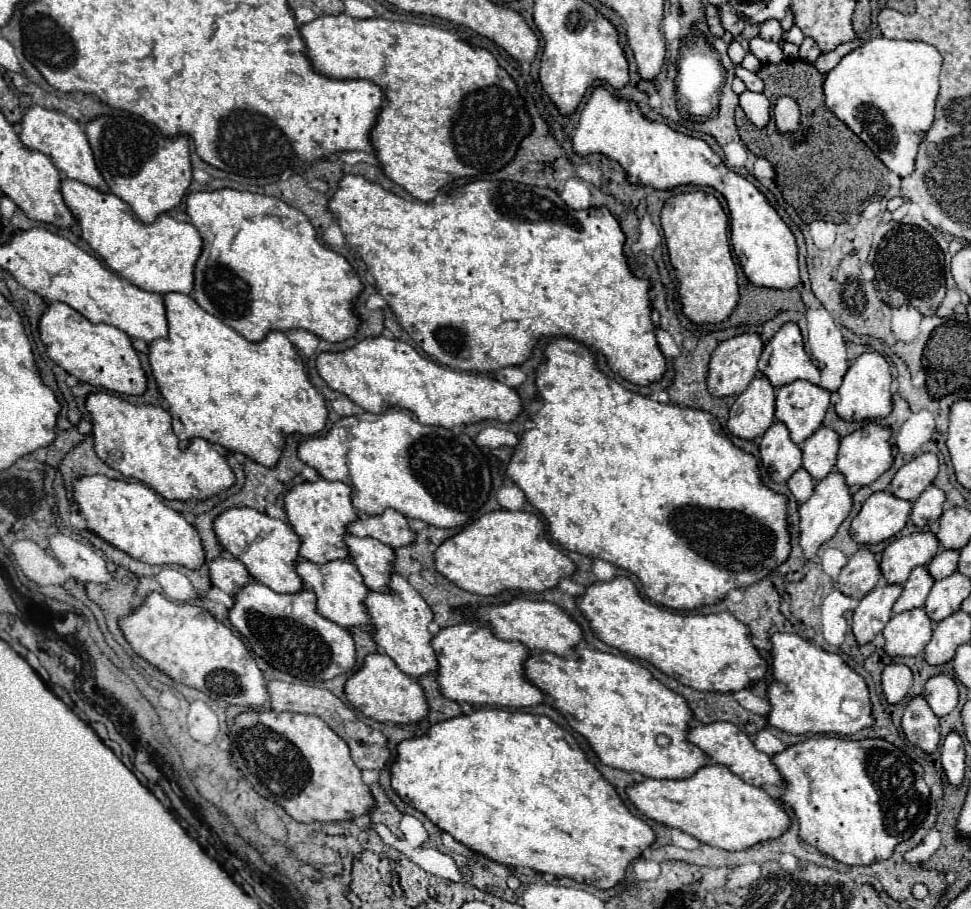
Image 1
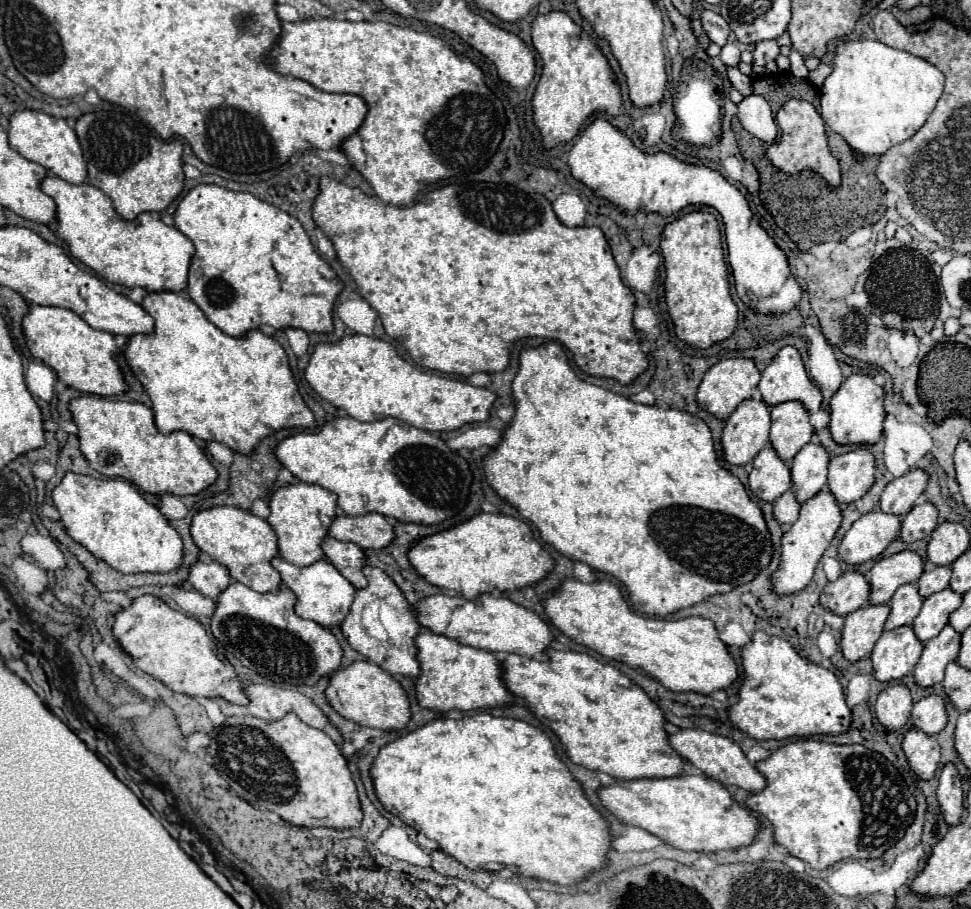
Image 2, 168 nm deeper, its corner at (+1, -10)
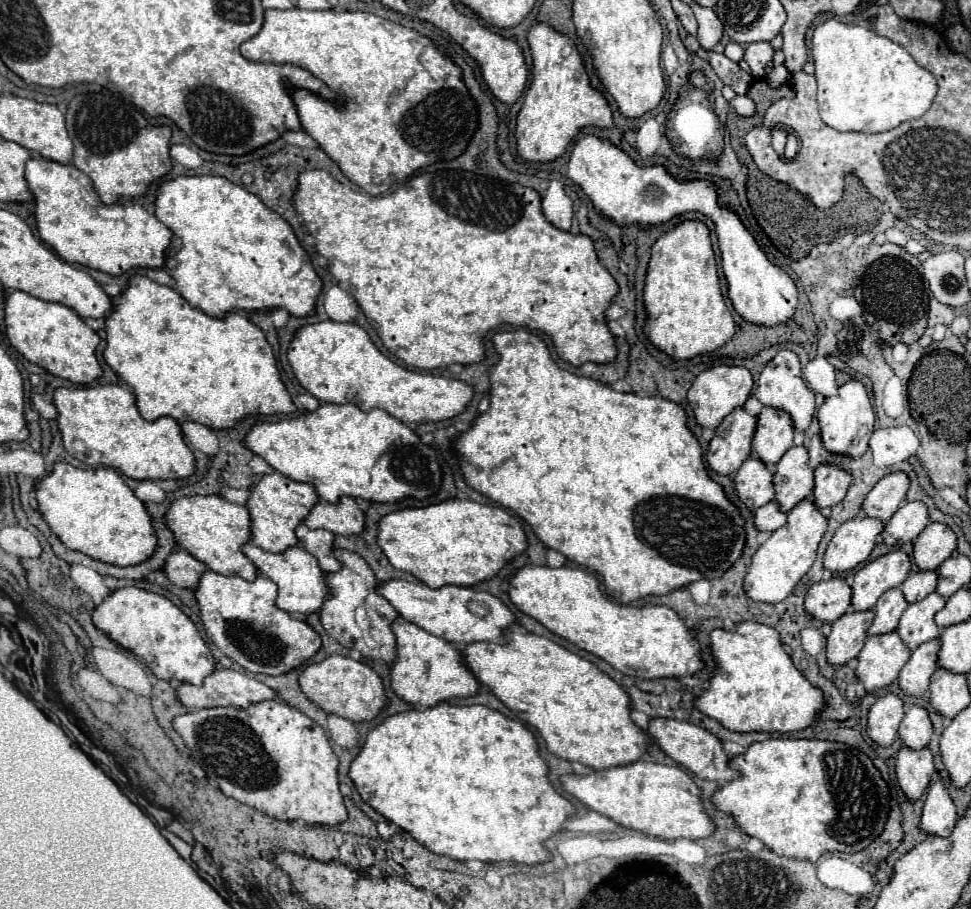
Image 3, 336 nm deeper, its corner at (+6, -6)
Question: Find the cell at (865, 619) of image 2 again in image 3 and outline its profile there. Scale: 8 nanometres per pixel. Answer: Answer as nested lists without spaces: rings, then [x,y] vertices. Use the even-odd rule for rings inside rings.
[[[849,610],[839,620],[835,620],[831,624],[831,634],[827,636],[827,662],[833,666],[843,666],[857,658],[867,640],[867,628],[871,626],[873,618],[873,610]]]

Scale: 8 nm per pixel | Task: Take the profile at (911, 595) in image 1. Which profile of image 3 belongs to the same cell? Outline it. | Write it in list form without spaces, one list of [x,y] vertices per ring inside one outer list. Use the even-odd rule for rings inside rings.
[[[891,588],[887,590],[875,604],[875,620],[871,624],[871,628],[867,630],[869,636],[875,634],[885,634],[885,632],[893,632],[899,624],[899,618],[903,614],[903,610],[907,608],[907,600],[903,598],[901,588]]]

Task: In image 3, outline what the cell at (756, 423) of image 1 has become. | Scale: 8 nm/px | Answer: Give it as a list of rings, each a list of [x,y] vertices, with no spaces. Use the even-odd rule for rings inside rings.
[[[743,408],[733,410],[715,430],[707,448],[707,464],[717,474],[731,476],[751,454],[751,438],[755,434],[755,418]]]

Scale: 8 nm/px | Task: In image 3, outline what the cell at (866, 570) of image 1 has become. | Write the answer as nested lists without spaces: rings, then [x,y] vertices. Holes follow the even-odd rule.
[[[831,578],[827,582],[817,582],[809,588],[805,596],[805,610],[821,622],[835,622],[851,606],[851,588],[841,578]]]

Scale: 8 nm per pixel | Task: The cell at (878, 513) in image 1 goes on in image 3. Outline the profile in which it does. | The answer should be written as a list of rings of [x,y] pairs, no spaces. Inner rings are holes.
[[[855,516],[845,522],[831,538],[823,556],[823,566],[829,572],[845,572],[865,562],[875,548],[881,530],[883,522],[869,516]]]

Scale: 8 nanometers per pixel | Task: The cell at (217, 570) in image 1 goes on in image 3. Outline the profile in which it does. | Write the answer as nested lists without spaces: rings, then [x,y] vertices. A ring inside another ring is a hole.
[[[175,550],[165,560],[163,572],[169,578],[169,582],[173,582],[175,586],[193,590],[197,586],[197,582],[199,582],[199,574],[205,572],[205,568],[207,566],[203,562],[199,562],[197,558],[193,558],[189,552]]]

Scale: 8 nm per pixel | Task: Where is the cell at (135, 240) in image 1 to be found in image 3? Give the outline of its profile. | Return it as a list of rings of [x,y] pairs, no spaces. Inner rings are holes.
[[[29,158],[25,164],[25,180],[29,186],[29,192],[33,196],[33,204],[35,204],[35,220],[37,220],[37,232],[41,236],[41,240],[45,244],[49,244],[63,260],[71,262],[71,264],[81,264],[93,270],[101,270],[105,274],[113,274],[119,276],[131,268],[161,268],[165,266],[165,250],[167,244],[171,242],[171,230],[163,228],[163,224],[159,224],[159,220],[155,220],[153,214],[149,214],[147,210],[136,200],[119,200],[119,204],[123,204],[123,218],[121,220],[103,220],[97,210],[93,206],[87,204],[87,194],[99,198],[93,188],[93,184],[87,174],[79,172],[79,168],[75,168],[73,164],[61,164],[55,160],[47,160],[47,158]]]

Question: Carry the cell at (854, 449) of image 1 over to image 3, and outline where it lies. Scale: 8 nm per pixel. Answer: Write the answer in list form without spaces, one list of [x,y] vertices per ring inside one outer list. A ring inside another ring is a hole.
[[[821,464],[815,470],[815,488],[813,488],[813,504],[817,508],[833,508],[843,500],[847,488],[851,484],[851,476],[831,464]]]

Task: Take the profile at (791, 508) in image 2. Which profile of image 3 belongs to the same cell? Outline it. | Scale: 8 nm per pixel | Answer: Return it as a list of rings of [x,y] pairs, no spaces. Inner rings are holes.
[[[769,502],[755,510],[755,528],[759,532],[775,532],[785,522],[787,522],[787,514],[783,514],[775,502]]]

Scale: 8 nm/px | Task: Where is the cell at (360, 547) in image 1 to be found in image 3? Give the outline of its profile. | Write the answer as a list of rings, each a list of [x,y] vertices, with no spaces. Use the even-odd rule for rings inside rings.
[[[299,524],[295,530],[299,544],[317,558],[321,570],[337,572],[341,562],[333,556],[333,534],[327,530],[309,530],[305,524]]]

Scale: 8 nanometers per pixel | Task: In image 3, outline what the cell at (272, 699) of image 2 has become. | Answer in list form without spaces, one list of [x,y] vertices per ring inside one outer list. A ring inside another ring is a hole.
[[[215,670],[201,686],[183,682],[177,688],[177,698],[187,708],[213,708],[213,706],[237,706],[247,708],[253,702],[273,700],[277,694],[263,682],[249,678],[237,670]]]

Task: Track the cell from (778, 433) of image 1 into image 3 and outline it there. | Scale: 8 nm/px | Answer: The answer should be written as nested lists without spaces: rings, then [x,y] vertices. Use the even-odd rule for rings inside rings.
[[[757,456],[747,458],[733,480],[735,494],[747,508],[757,510],[759,506],[773,500],[773,474]]]

